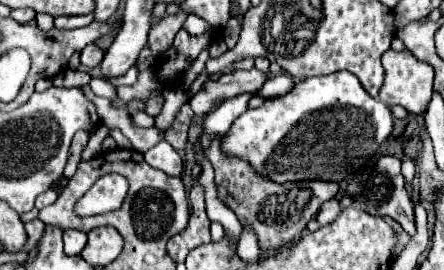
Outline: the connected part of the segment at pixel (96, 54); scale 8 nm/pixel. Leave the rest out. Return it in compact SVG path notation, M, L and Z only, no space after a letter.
M87 44L87 48L81 50L81 64L83 64L85 68L95 68L97 64L101 64L103 54L105 54L105 52L103 52L99 46Z

